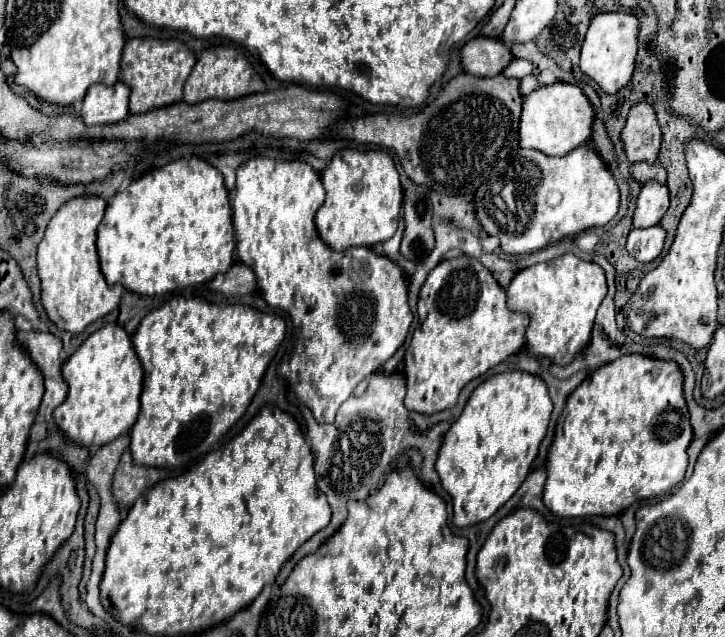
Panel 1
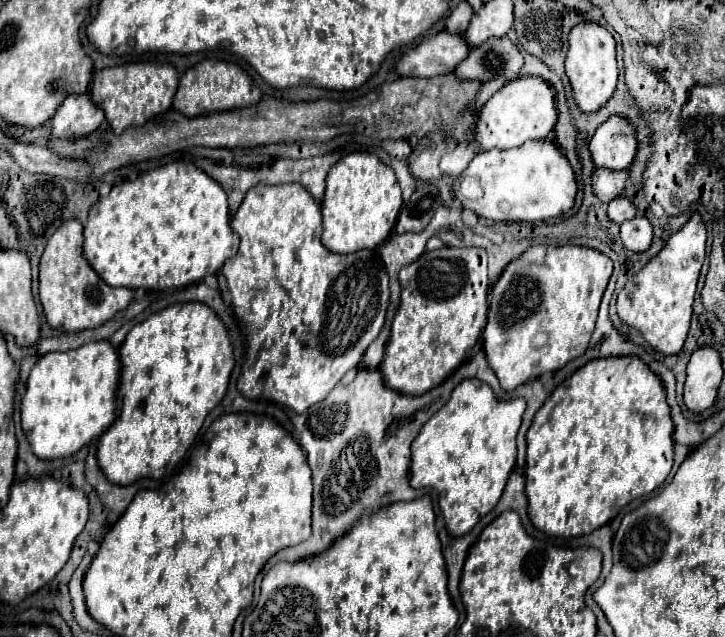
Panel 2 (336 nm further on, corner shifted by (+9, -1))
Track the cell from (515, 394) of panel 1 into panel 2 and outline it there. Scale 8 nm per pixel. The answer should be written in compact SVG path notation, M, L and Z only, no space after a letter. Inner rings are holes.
M464 379L452 391L448 403L430 417L420 429L418 437L412 441L412 461L410 461L410 485L414 489L432 487L438 491L438 505L446 517L446 529L452 535L468 533L480 517L484 517L500 499L504 485L512 467L516 465L516 433L526 409L524 399L500 401L492 389L480 379Z

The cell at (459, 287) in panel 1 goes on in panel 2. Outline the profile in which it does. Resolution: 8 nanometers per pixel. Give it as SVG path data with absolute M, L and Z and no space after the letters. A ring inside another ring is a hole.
M442 247L436 251L426 251L420 259L400 269L400 305L392 321L390 341L384 349L382 375L390 389L404 395L422 395L436 385L440 385L468 355L476 345L488 315L488 271L486 271L486 251L478 247Z

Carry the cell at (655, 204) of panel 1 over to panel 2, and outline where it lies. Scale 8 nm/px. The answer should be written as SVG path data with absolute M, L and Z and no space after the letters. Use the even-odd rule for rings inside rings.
M620 195L620 197L616 197L614 201L608 203L608 217L618 225L624 223L628 217L634 217L634 215L636 215L634 203L624 195Z

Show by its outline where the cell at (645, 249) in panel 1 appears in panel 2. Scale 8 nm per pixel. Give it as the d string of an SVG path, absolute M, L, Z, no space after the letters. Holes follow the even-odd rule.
M636 215L620 225L620 239L630 251L646 251L652 243L652 225L644 215Z

